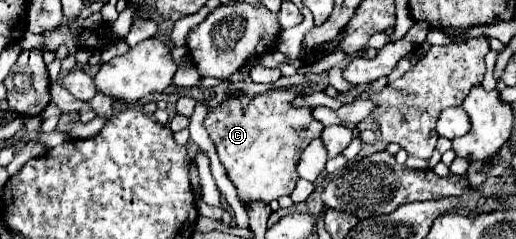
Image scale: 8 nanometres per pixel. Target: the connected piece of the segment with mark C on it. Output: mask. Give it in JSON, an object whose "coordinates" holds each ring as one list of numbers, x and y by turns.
{"coordinates":[[298,86,286,90,270,90,252,98,246,106,234,98,212,108,204,120,220,162,228,170,228,178,238,190,242,202,270,202,294,190,298,180,296,164,302,150,316,140,324,124,312,116,312,106,296,108,292,102,302,94]]}

